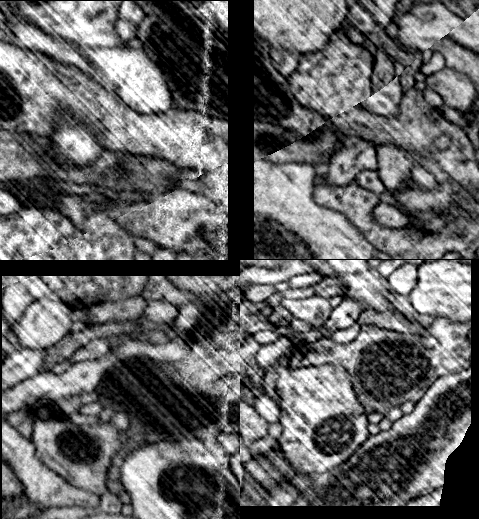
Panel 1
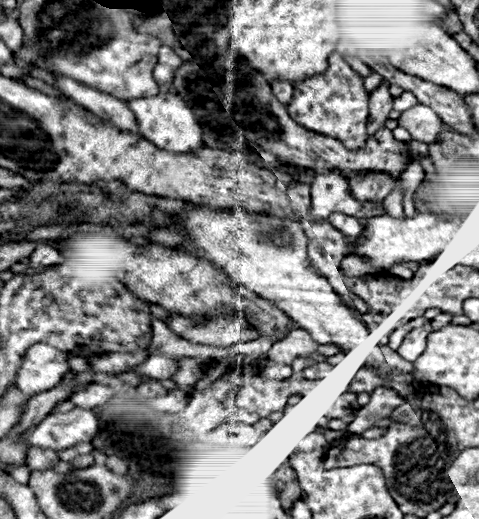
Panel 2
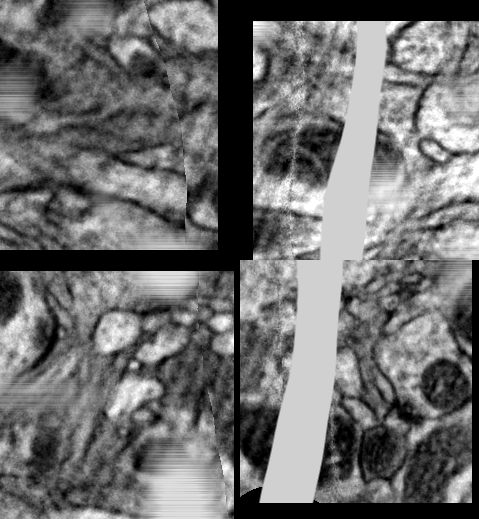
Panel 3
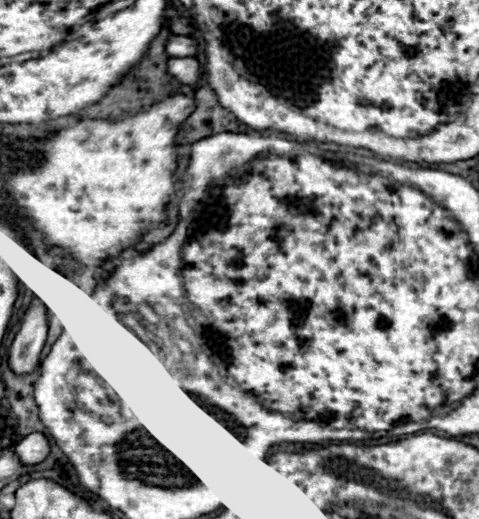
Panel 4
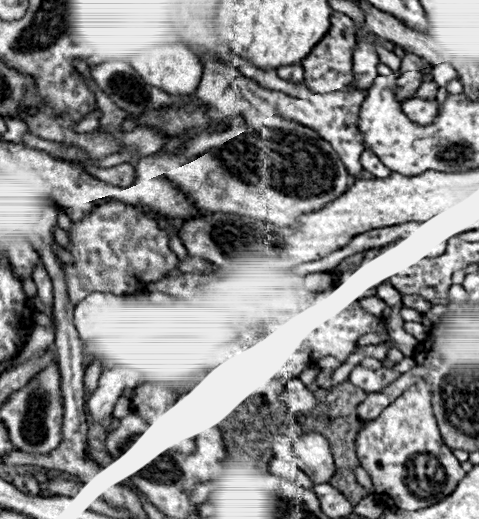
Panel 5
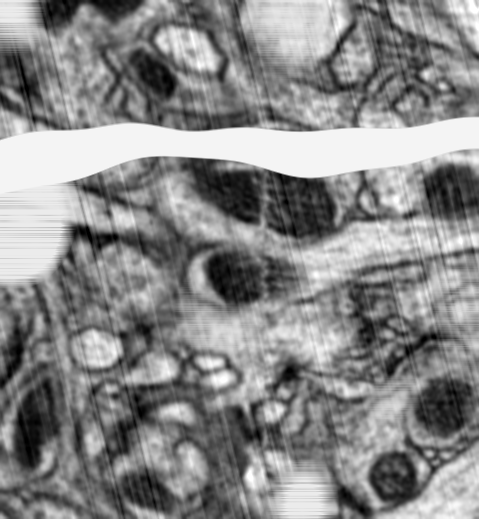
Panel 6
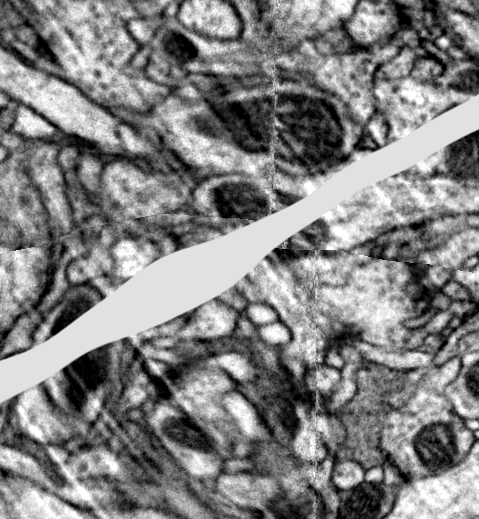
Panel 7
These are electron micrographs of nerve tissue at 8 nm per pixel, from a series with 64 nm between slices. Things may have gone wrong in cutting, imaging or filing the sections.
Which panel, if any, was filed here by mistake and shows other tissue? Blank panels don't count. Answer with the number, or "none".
4

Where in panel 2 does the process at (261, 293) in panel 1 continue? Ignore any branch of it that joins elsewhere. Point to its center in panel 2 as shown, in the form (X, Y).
(275, 371)

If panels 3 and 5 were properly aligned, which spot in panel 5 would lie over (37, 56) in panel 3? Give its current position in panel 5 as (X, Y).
(18, 73)

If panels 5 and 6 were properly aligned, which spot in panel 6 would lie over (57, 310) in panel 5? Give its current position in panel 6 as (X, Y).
(50, 336)

